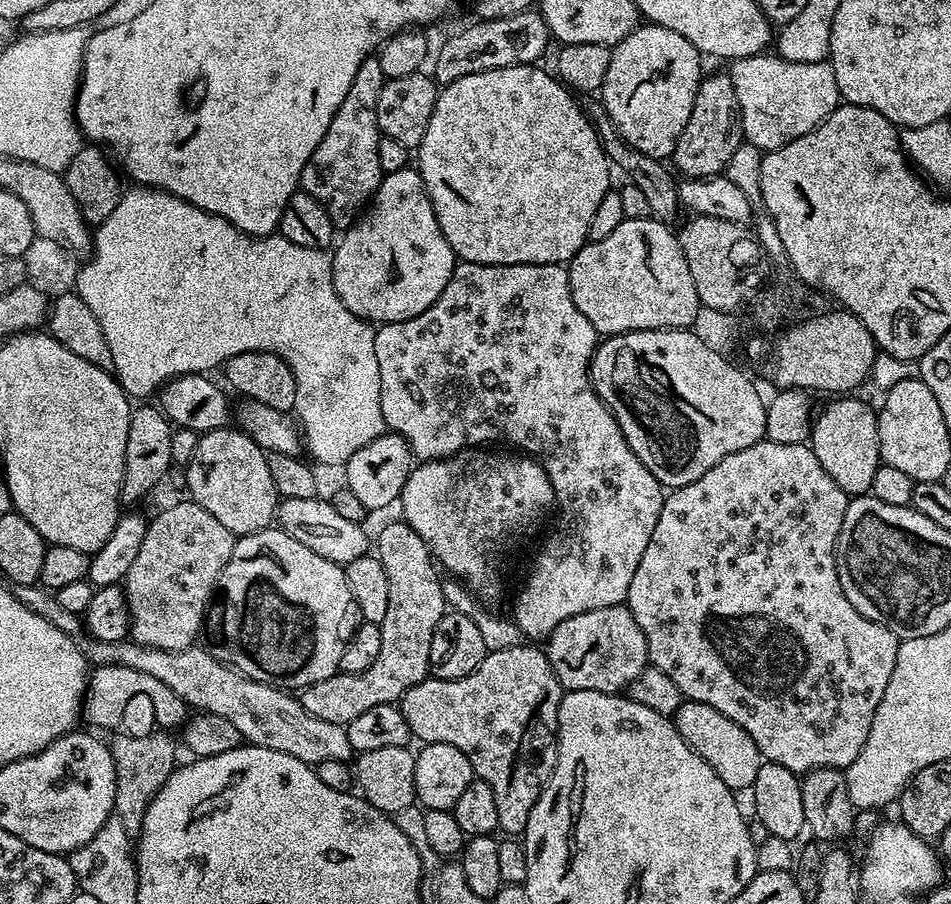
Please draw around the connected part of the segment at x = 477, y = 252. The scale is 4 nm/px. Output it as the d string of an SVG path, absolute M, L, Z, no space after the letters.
M511 64L498 70L466 74L466 78L458 78L439 89L434 114L430 114L430 126L426 126L426 134L418 149L418 155L420 155L418 171L426 194L434 206L438 226L442 226L442 234L446 234L446 242L450 242L450 246L461 261L470 264L567 265L572 255L588 240L590 218L594 218L594 209L598 207L598 202L602 202L602 198L606 198L606 194L613 187L611 172L613 169L610 167L609 158L600 144L594 126L586 118L577 97L561 84L551 71L548 72L543 72L536 64Z

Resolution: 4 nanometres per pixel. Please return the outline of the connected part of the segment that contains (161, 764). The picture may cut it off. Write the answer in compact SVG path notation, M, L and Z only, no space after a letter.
M164 730L144 732L141 736L120 736L111 741L112 757L114 758L114 774L116 775L116 793L114 794L114 815L122 822L123 829L130 837L140 835L140 820L148 801L156 791L164 785L164 780L178 766L176 760L176 744L169 733Z

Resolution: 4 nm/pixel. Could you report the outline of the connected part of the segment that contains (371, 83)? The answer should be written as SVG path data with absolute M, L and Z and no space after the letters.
M375 58L366 59L362 66L358 66L358 74L354 74L354 82L350 90L346 90L346 98L342 98L342 106L338 106L326 138L318 142L318 150L314 150L300 175L300 188L324 204L333 225L340 230L352 227L382 179L378 166L378 142L381 137L378 94L382 94L384 82L382 66L378 66Z

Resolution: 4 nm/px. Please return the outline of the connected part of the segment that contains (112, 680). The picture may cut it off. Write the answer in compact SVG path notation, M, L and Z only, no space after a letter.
M101 664L91 669L88 678L88 689L84 691L84 706L82 716L89 720L96 728L120 728L122 713L130 703L130 698L138 694L146 694L150 702L154 702L154 714L157 725L164 730L179 729L189 719L190 709L170 686L162 686L158 678L150 678L150 674L142 674L142 670L130 670L130 666L118 666L117 664Z

